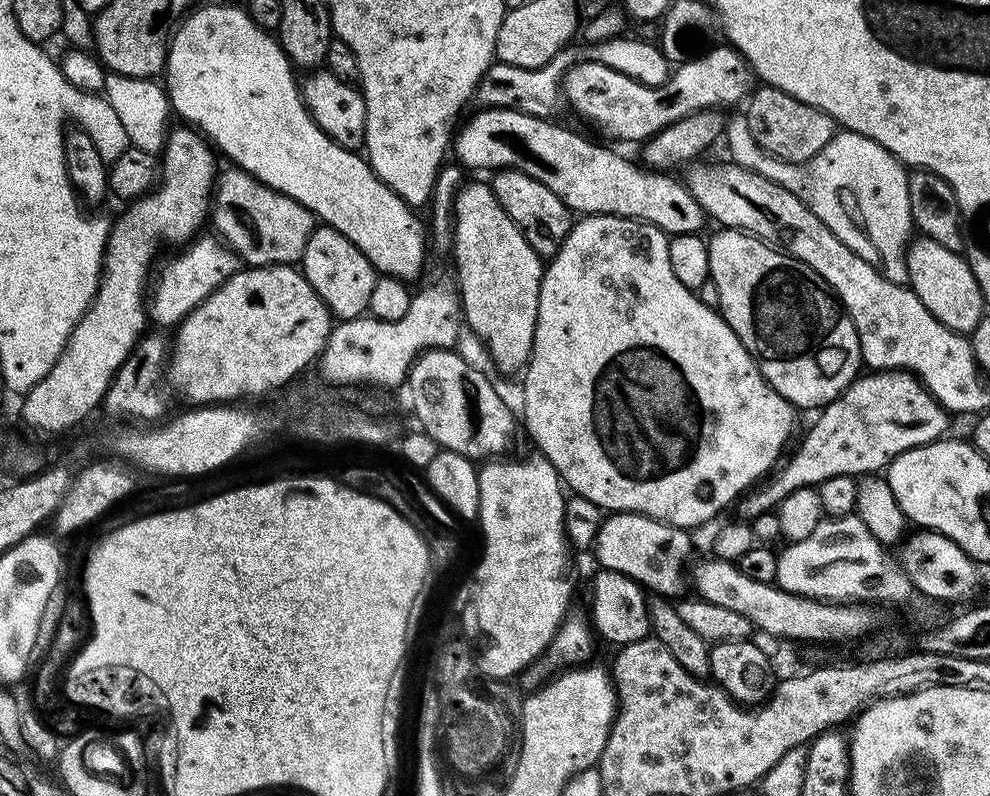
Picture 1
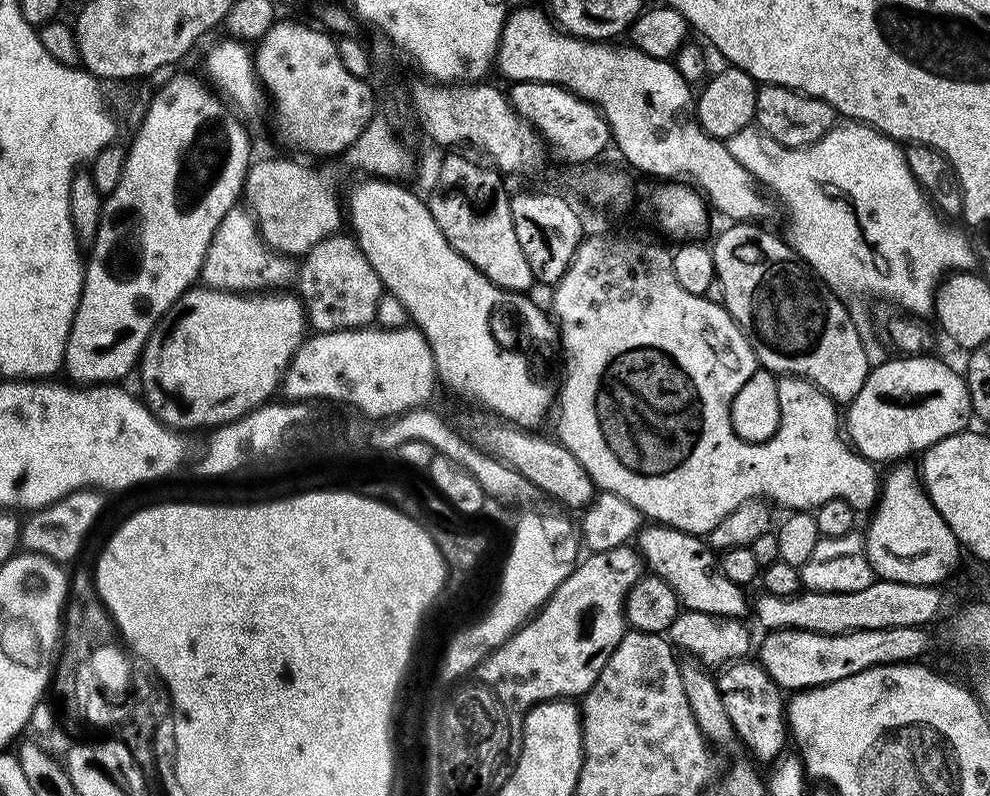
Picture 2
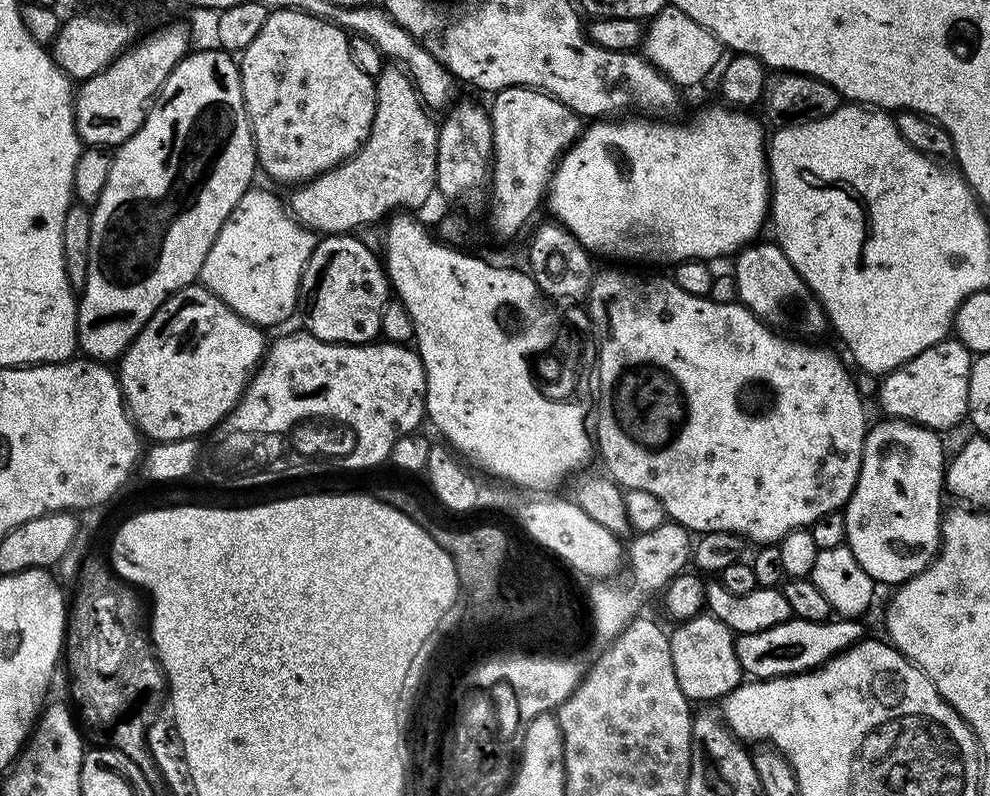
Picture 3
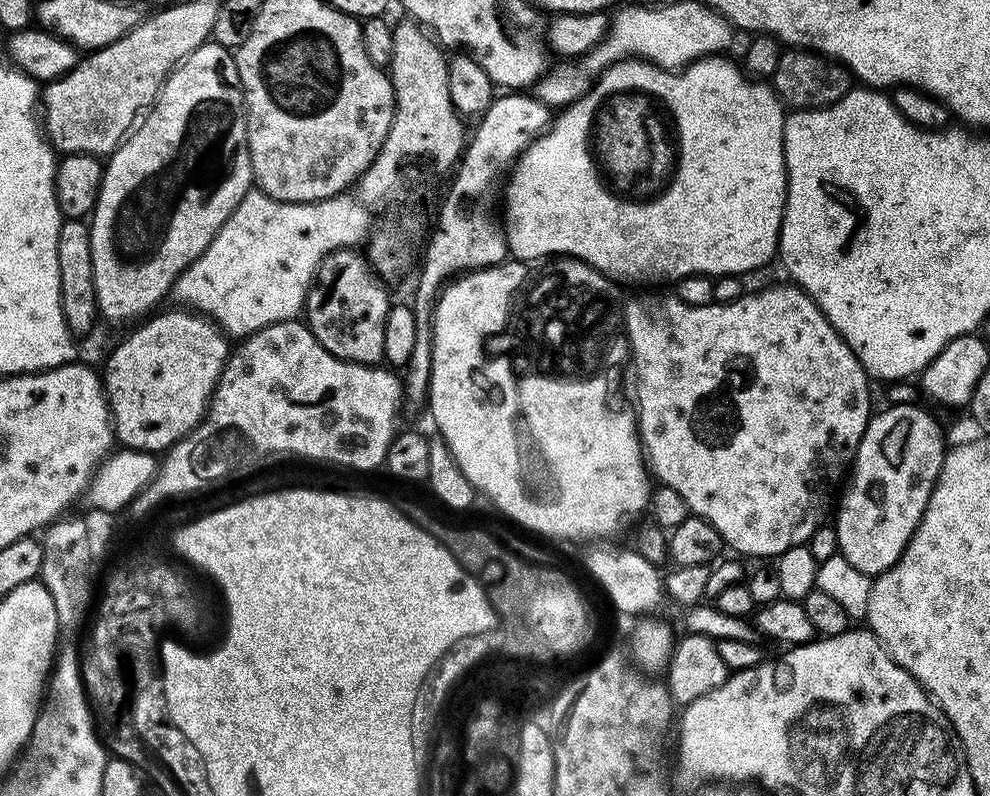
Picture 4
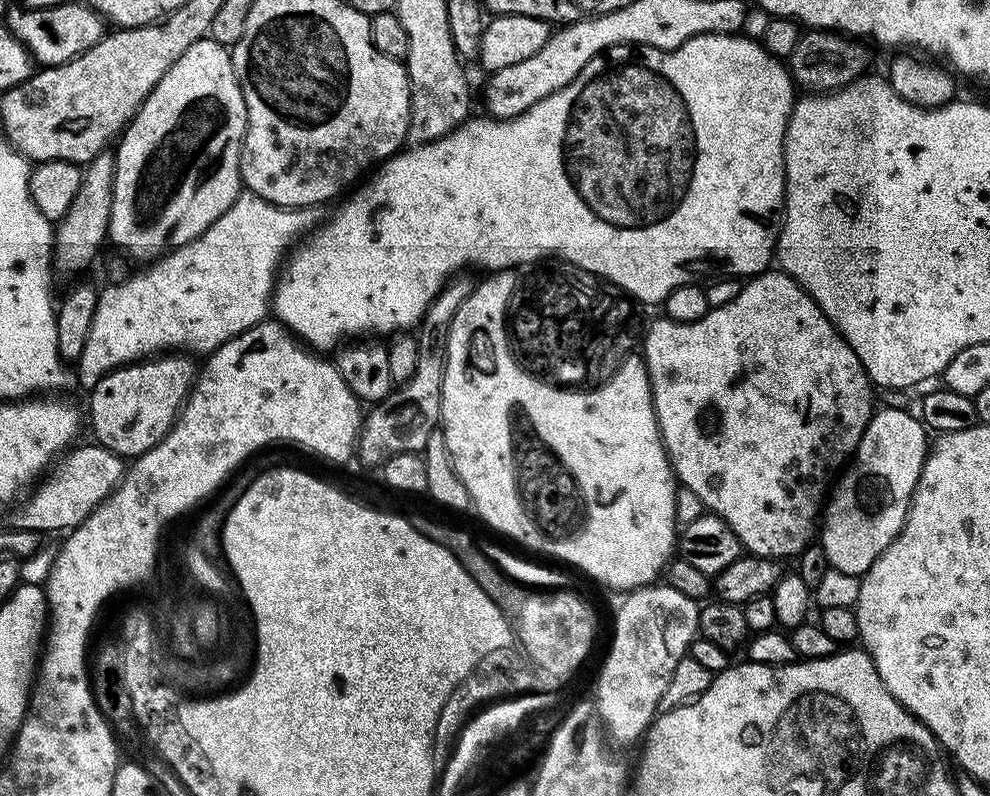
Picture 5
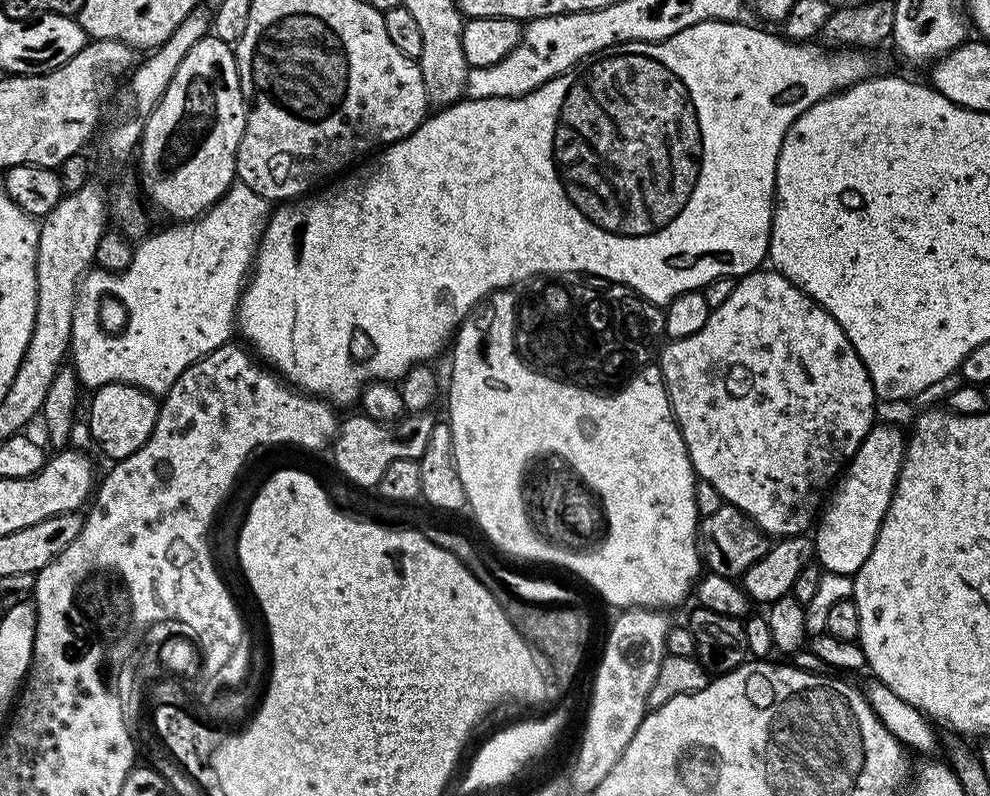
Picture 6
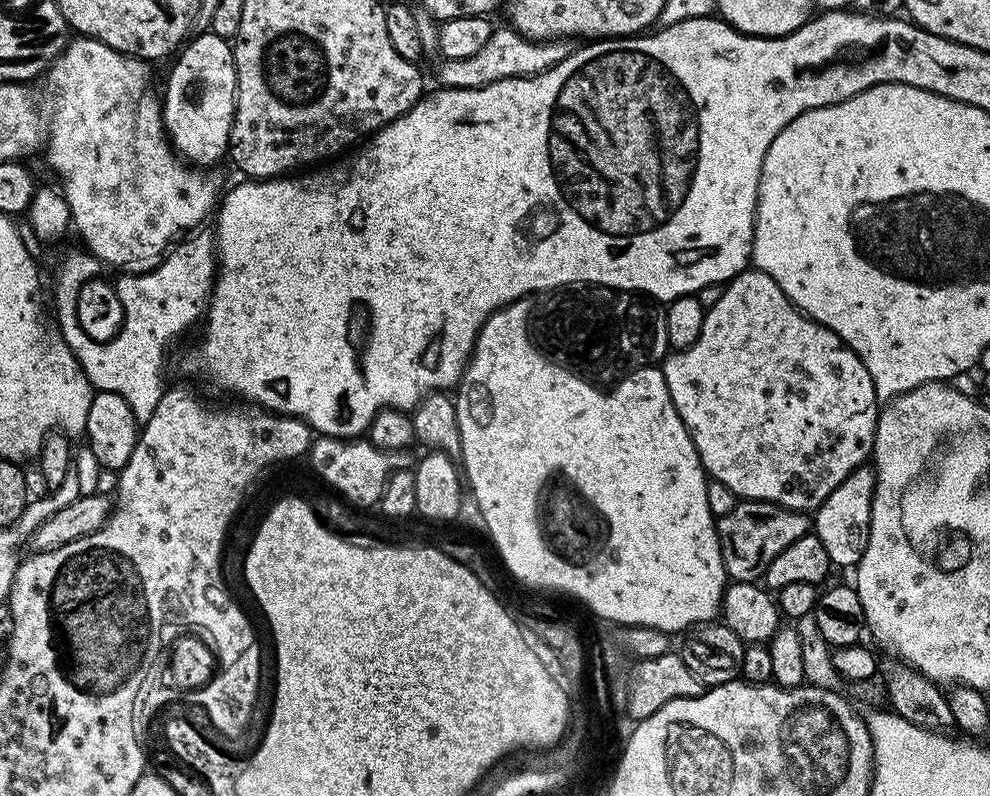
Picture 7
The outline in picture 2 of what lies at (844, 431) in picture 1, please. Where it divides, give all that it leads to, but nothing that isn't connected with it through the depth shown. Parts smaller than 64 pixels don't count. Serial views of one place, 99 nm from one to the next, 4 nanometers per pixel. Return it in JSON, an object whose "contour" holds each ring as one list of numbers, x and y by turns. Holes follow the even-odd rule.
{"contour":[[904,354,896,358,900,360,881,359,879,361,881,364,876,364,868,373,862,390,858,391,857,396,847,405,847,439,852,447,866,459,873,462,881,462,880,460,898,462,908,458,911,452,923,454,930,446,942,442,942,438,950,438,969,427,968,419,971,421,974,413,967,379,961,373,959,376,946,361,928,355]]}

